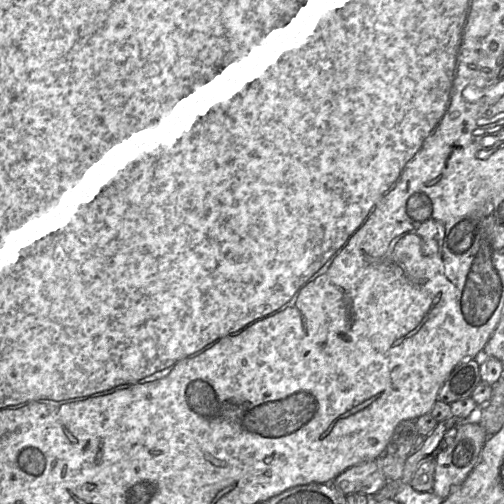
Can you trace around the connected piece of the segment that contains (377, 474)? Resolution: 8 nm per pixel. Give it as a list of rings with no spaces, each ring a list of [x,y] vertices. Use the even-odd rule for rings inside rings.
[[[375,460],[348,468],[332,482],[332,485],[346,496],[358,493],[369,497],[377,494],[386,484],[387,480]]]

